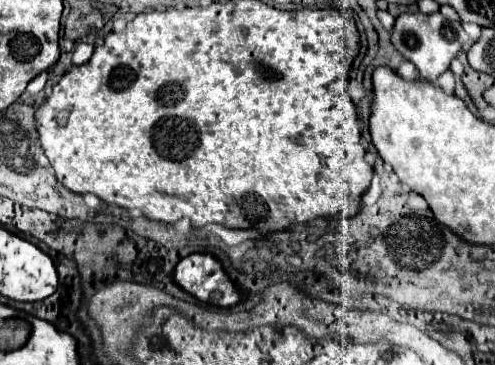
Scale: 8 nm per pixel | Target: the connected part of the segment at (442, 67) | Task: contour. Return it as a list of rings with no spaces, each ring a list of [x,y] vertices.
[[[421,11],[401,13],[395,21],[393,35],[391,35],[393,45],[401,51],[401,55],[405,59],[409,59],[417,67],[419,75],[425,81],[435,81],[441,73],[445,73],[449,69],[451,59],[461,51],[465,39],[467,39],[467,35],[465,35],[461,23],[459,21],[447,21],[439,11],[431,13],[431,15],[425,15]]]

